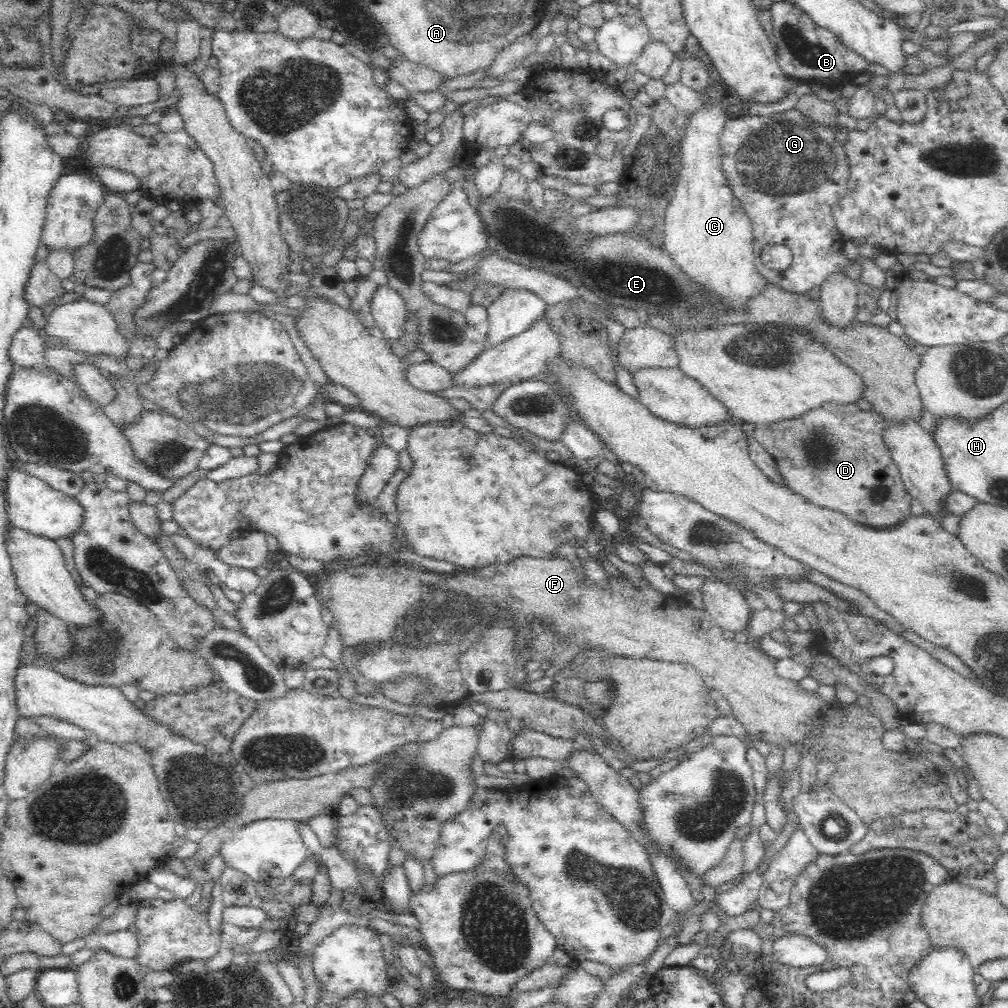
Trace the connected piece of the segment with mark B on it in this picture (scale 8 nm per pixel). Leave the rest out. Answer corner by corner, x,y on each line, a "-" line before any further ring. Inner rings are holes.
778,1
770,6
772,15
771,40
775,45
778,66
786,75
806,84
822,84
828,90
843,84
863,81
871,76
888,78
888,71
878,65
864,62
831,31
815,22
796,3

